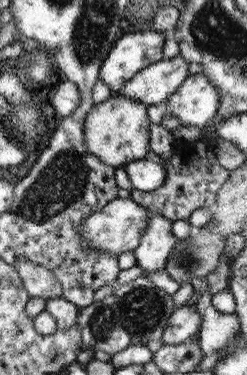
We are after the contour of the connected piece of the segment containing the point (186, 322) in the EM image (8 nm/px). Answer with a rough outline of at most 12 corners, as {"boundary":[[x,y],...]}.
{"boundary":[[175,307],[158,346],[179,345],[200,330],[201,313]]}

